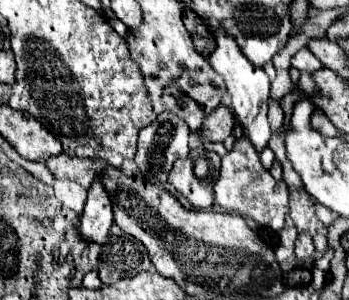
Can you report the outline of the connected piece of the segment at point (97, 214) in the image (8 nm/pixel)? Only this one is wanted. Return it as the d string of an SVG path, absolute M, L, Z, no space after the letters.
M93 181L89 187L87 203L79 221L79 237L87 243L103 245L109 237L109 227L113 223L113 211L107 191L101 187L99 181Z

